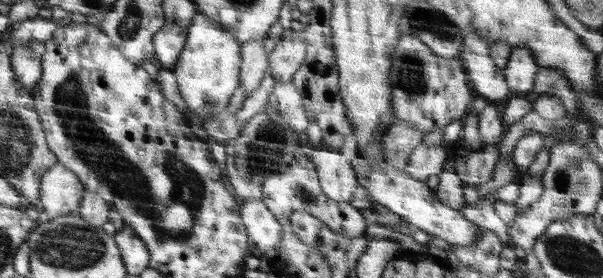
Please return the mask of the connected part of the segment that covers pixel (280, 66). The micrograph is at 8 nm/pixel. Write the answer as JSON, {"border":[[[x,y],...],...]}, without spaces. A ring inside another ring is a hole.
{"border":[[[285,29],[275,47],[269,53],[269,67],[274,81],[292,82],[296,71],[305,60],[305,47],[301,34]]]}

